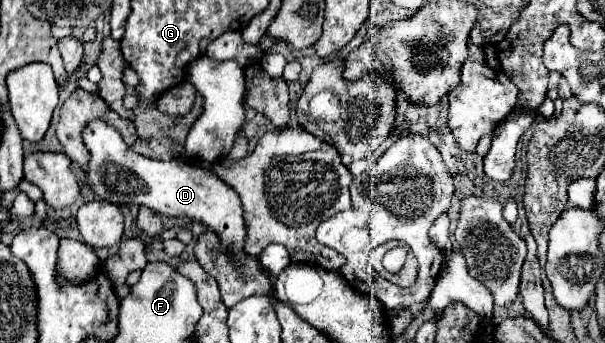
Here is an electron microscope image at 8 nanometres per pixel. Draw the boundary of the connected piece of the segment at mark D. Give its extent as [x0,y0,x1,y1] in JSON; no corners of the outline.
[83,120,245,262]

